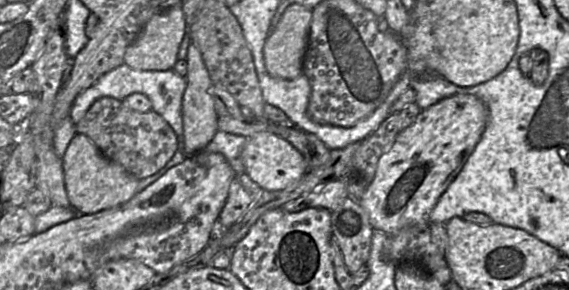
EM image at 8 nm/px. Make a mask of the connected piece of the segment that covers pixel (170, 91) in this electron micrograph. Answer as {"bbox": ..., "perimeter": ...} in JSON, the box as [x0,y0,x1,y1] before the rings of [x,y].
{"bbox":[69,64,186,137],"perimeter":[[[122,64],[101,76],[93,85],[79,94],[72,104],[69,117],[74,124],[77,124],[91,105],[102,97],[124,100],[130,94],[142,93],[150,99],[152,110],[172,127],[178,137],[183,137],[182,99],[186,86],[186,79],[179,76],[173,70],[139,71],[132,69],[126,64]]]}

